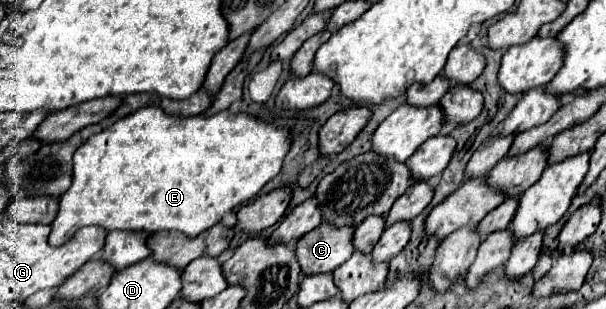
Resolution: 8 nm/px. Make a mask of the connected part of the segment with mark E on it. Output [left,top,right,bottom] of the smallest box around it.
[50,106,292,246]

